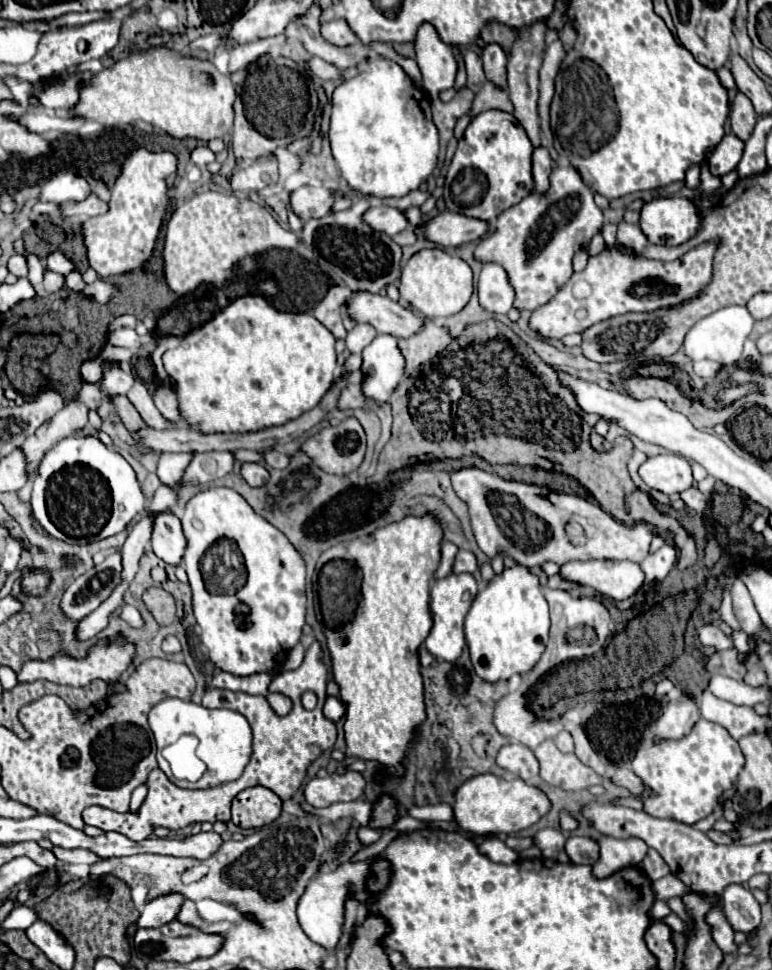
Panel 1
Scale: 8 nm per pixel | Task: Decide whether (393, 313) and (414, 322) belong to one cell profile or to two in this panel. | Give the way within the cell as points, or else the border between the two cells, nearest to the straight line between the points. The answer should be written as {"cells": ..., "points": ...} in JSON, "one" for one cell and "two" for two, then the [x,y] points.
{"cells":"one","points":[[401,323]]}

